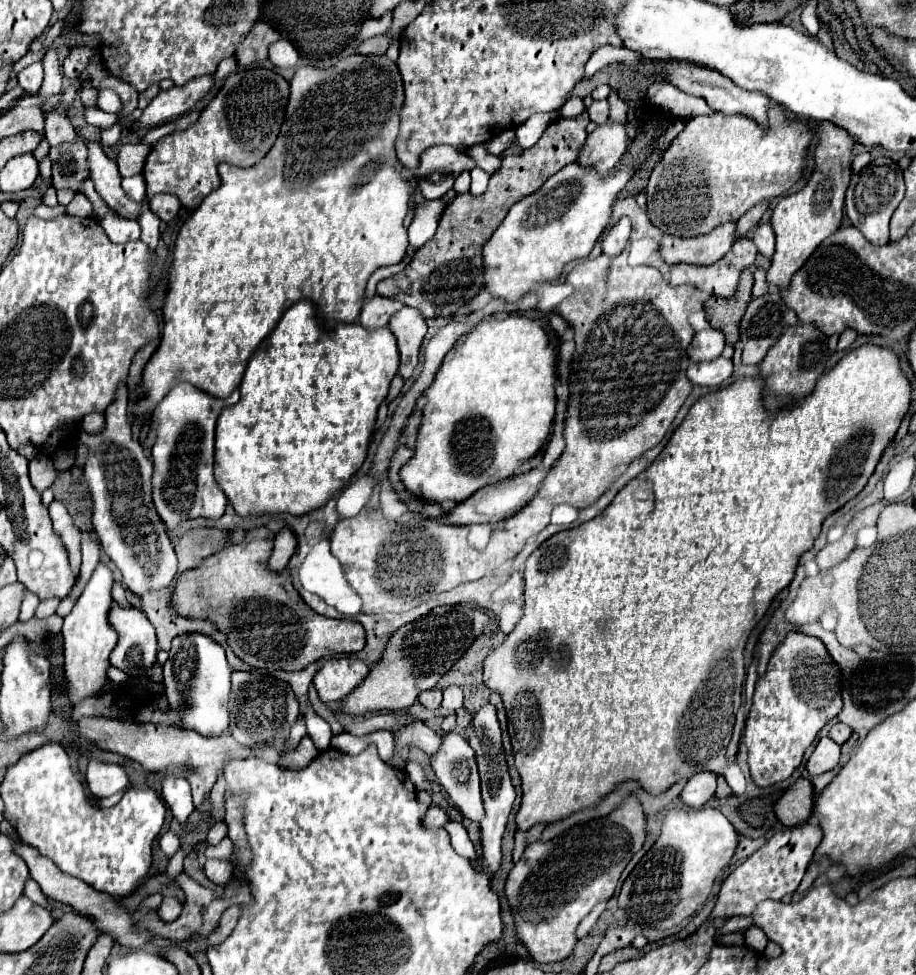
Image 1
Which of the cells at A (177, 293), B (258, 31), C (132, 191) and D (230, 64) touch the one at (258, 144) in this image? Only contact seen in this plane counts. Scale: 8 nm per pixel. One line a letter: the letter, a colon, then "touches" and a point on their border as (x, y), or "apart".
A: touches (252, 164)
B: touches (248, 67)
C: touches (145, 185)
D: touches (231, 73)

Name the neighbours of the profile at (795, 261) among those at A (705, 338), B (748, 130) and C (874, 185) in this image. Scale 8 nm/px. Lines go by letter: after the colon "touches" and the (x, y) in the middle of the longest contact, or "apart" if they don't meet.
A: apart
B: touches (809, 126)
C: touches (844, 195)

